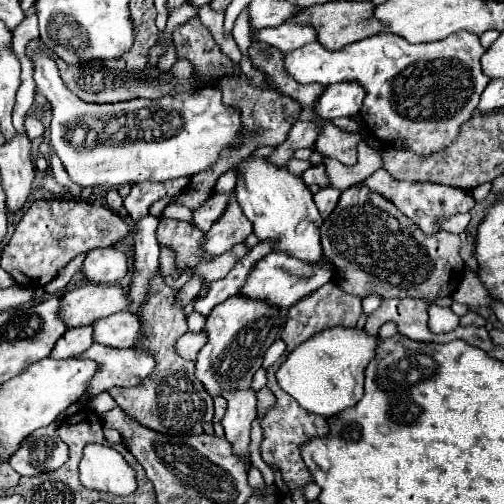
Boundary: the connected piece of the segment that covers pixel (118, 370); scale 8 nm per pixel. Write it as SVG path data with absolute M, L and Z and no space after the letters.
M92 344L90 350L78 354L78 358L92 358L94 362L98 362L98 374L94 374L94 380L90 380L90 390L86 390L88 396L96 396L112 386L136 386L156 366L154 358L146 352L134 350L134 348L116 350L116 348L108 348L108 346L100 346L100 344Z

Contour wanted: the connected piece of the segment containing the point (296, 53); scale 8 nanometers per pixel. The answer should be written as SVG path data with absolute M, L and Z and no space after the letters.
M468 30L426 44L410 44L382 32L340 50L326 50L318 42L310 42L284 54L284 70L300 84L328 86L356 80L366 90L360 116L370 136L378 138L384 148L408 148L428 156L450 146L460 124L476 110L480 94L490 82L480 70L482 54L478 36Z

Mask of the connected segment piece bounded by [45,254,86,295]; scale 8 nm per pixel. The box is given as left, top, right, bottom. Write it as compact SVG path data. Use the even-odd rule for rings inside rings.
M80 254L70 261L56 277L45 286L46 292L49 294L58 294L65 290L71 278L80 271L81 265L86 258L86 254Z

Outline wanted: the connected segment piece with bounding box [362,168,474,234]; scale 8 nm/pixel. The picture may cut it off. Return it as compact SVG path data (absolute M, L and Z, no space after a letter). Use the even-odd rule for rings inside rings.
M382 168L376 170L372 176L368 176L362 184L368 186L372 192L378 192L384 198L388 198L396 208L400 208L402 214L406 214L412 222L416 222L416 226L420 230L424 230L424 234L436 234L440 230L438 224L436 224L440 218L448 218L448 216L454 216L458 212L470 212L472 206L474 206L474 198L468 192L462 192L458 188L444 186L444 184L396 180L392 174L388 174Z

